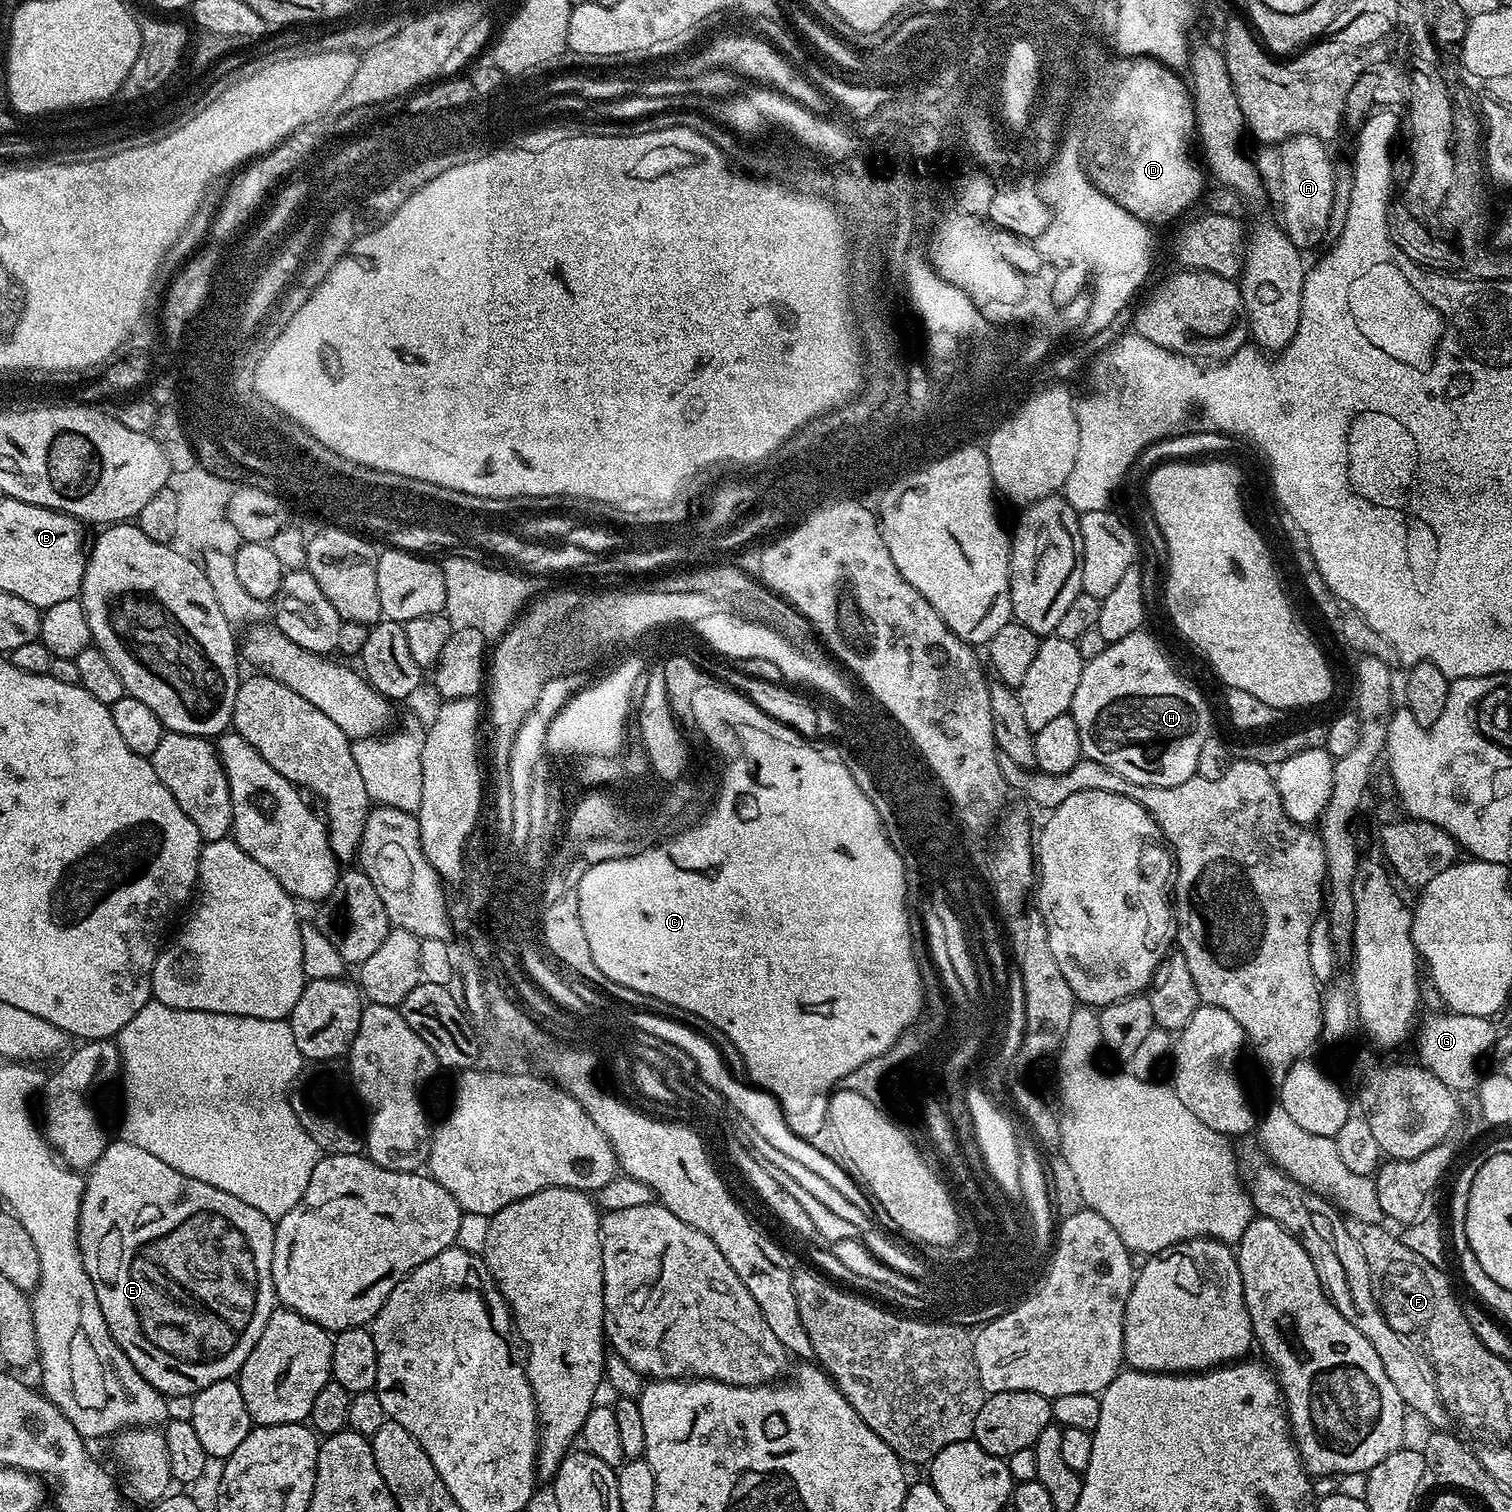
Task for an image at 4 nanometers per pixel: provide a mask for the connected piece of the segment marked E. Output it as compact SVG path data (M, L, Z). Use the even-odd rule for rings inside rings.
M116 1138L102 1150L102 1158L98 1158L98 1162L87 1169L76 1237L80 1243L86 1274L90 1274L90 1282L94 1282L94 1294L98 1294L98 1306L102 1306L102 1318L106 1318L106 1326L114 1342L118 1342L126 1358L134 1362L134 1370L138 1370L138 1374L142 1374L142 1378L146 1378L146 1382L150 1382L154 1390L158 1390L166 1398L191 1398L214 1382L233 1379L239 1373L242 1362L250 1358L250 1350L258 1346L258 1338L262 1338L262 1330L266 1330L266 1322L277 1303L276 1291L272 1285L275 1233L275 1223L266 1218L262 1210L254 1210L254 1206L246 1206L246 1202L234 1198L234 1194L226 1194L226 1190L206 1186L206 1182L198 1182L198 1178L186 1178L186 1174L178 1174L174 1166L166 1166L166 1162L154 1158L154 1154L146 1154L146 1150L139 1146Z

